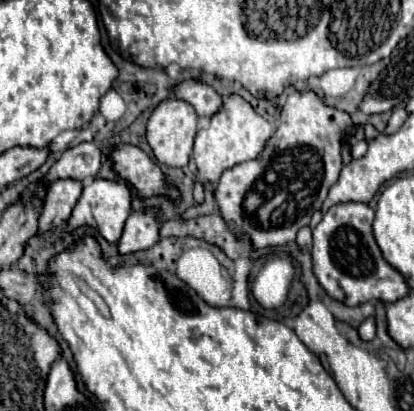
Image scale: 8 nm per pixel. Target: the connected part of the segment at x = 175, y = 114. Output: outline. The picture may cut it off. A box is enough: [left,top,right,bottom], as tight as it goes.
[146,99,198,167]

